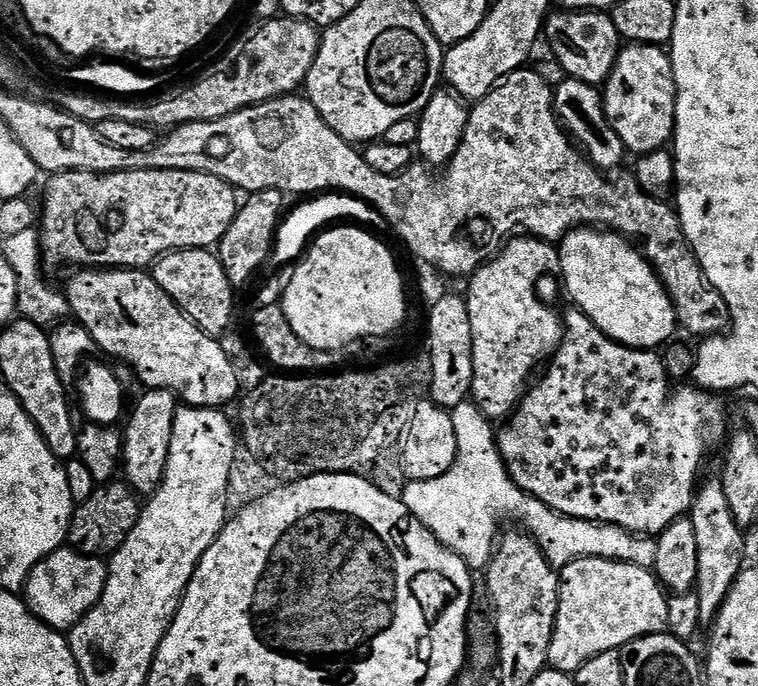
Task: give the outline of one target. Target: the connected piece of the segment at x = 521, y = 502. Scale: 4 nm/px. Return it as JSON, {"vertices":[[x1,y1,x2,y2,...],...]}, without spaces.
{"vertices":[[475,402,459,404,451,409,454,434,458,434,458,454,454,466,442,478,409,480,402,497,404,505,444,544,468,563,469,569,487,569,492,563,492,553,498,543,500,523,513,516,521,520,529,536,540,545,553,568,565,568,570,562,587,556,621,560,652,570,656,567,656,542,644,534,628,532,613,524,595,524,563,516,548,508,541,500,534,500,517,486,506,470,500,456,498,432,493,421]]}

